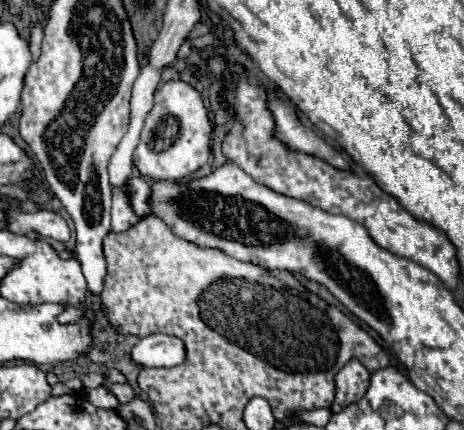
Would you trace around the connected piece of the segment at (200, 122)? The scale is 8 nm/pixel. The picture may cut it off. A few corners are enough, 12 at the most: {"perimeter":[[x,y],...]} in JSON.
{"perimeter":[[186,82],[154,94],[134,166],[180,180],[208,162],[208,110]]}

